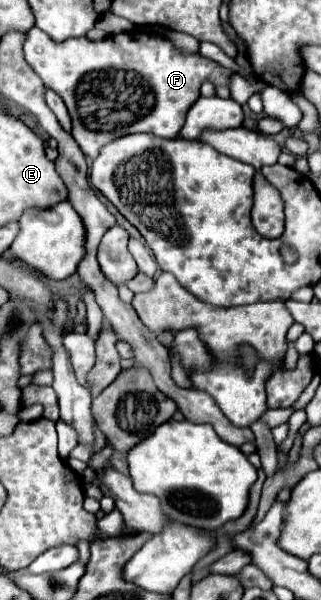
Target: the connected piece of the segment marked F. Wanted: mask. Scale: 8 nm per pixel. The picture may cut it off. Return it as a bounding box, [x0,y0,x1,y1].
[23,27,233,159]

